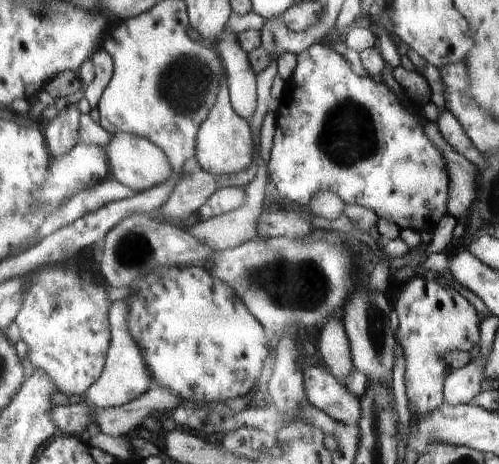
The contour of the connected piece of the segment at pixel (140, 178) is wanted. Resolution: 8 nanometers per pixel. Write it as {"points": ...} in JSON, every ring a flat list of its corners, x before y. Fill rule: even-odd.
{"points":[[116,132,105,145,109,161,110,175,120,183,137,192,143,192,164,184,174,177,173,166,160,146,154,145,148,138,135,136,131,133]]}

